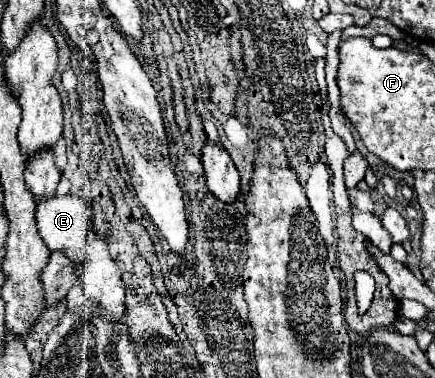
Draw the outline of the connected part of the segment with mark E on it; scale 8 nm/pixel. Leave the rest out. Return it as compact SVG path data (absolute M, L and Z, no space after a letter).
M64 195L62 199L52 197L44 199L36 207L36 227L38 235L46 243L50 251L60 251L74 263L74 269L80 277L80 265L84 265L84 249L86 249L86 235L88 235L88 221L86 221L86 203L76 195Z

